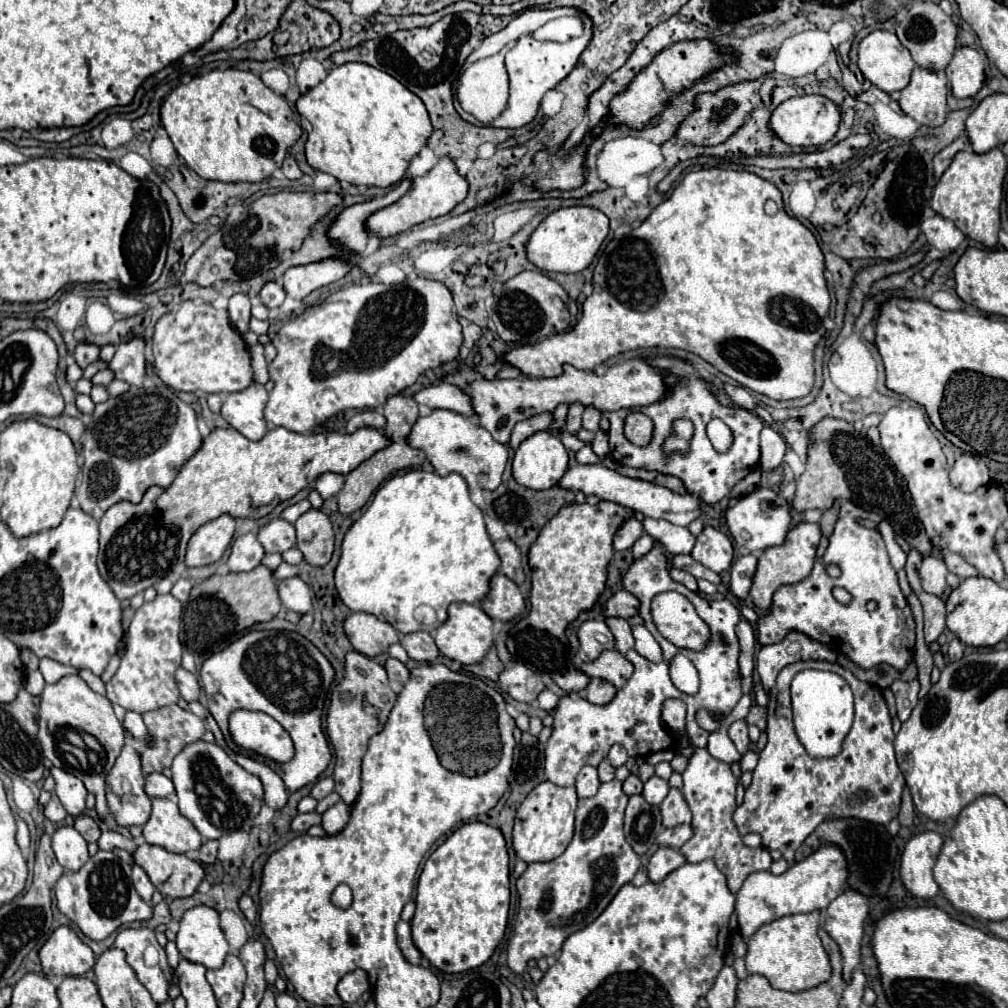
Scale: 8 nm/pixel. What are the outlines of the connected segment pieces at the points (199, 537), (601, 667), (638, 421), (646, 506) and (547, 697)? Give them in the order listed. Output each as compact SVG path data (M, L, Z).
M227 513L199 527L199 531L191 537L191 543L187 547L185 555L187 567L201 567L219 561L227 545L231 543L233 533L235 533L235 519Z
M607 649L599 655L599 659L595 659L595 663L581 663L577 667L585 671L587 677L605 679L613 683L617 689L623 687L623 683L633 675L631 661L627 661L627 657L617 649Z
M633 411L625 419L625 437L639 447L645 447L653 439L653 423L647 415Z
M601 463L569 467L565 471L565 475L561 477L559 487L573 491L573 493L583 491L585 495L597 495L603 501L613 501L613 503L629 507L633 511L641 511L645 517L665 519L665 521L671 521L671 523L683 525L683 527L687 527L693 519L699 519L699 515L703 513L701 501L697 495L679 495L667 487L661 487L661 485L655 485L655 483L649 483L643 479L631 479L631 477L625 477L625 475L617 473L615 469L609 469Z
M545 689L545 691L539 695L539 699L537 699L537 707L543 709L543 711L553 711L555 705L557 705L557 701L559 701L559 697L557 697L555 693L551 693L549 689Z

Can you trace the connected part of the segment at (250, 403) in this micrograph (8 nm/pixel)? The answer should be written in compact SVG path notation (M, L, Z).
M261 383L227 395L221 407L223 419L251 441L259 441L267 433L267 421L263 417L263 407L267 401L267 391Z

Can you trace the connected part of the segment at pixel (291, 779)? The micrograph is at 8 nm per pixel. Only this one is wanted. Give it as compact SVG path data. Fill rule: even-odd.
M249 631L223 651L213 653L199 675L207 709L223 733L231 711L251 709L271 715L291 735L295 757L281 765L287 793L313 783L327 769L331 749L321 729L321 711L335 671L327 657L303 635L295 631Z

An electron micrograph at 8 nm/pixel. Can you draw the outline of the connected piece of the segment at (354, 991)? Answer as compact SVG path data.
M355 969L355 971L347 973L337 985L339 997L347 1003L361 999L361 995L367 991L369 991L369 979L367 979L367 973L363 969Z

